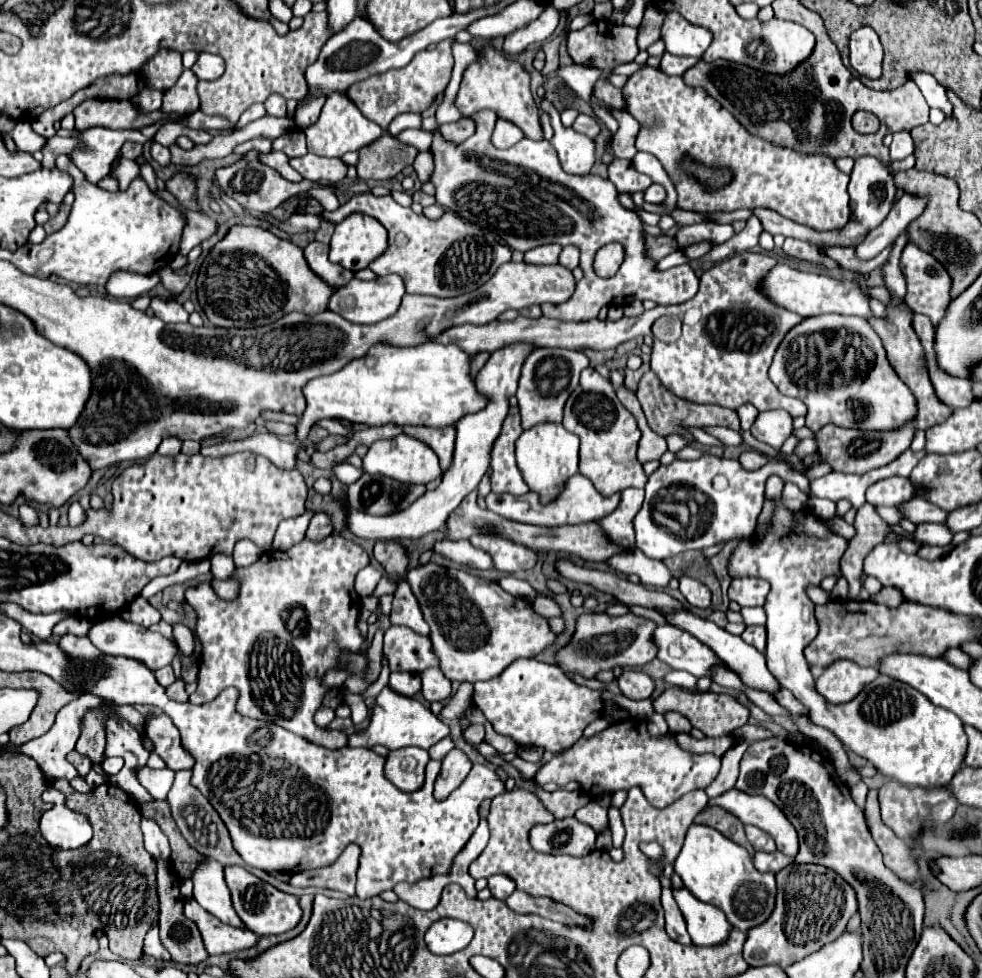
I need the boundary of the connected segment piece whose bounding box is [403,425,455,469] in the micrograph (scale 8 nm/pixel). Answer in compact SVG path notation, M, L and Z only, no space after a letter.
M405 425L403 431L407 435L413 435L415 439L421 439L423 443L427 443L437 453L437 457L441 461L441 469L447 469L447 465L451 463L453 443L455 443L455 427L453 425L447 425L447 427Z

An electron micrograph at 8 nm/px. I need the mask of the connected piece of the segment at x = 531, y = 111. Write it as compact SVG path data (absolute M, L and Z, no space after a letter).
M485 47L483 53L485 55L477 63L471 63L465 69L463 81L461 81L461 87L459 87L459 93L455 97L455 107L463 113L463 117L471 117L477 111L491 109L491 111L497 113L499 119L507 119L507 121L515 123L523 131L523 135L527 139L543 141L543 129L541 129L541 123L539 123L539 109L535 105L535 99L533 99L533 93L531 93L531 87L529 87L529 73L519 63L511 61L509 57L505 57L501 51L493 51L491 47Z

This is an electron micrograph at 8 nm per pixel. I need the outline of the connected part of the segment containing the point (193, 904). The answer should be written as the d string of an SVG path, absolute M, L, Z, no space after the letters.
M195 899L185 901L185 915L193 919L199 927L209 955L231 955L237 951L251 949L259 941L259 937L247 929L221 923L217 917L207 913Z

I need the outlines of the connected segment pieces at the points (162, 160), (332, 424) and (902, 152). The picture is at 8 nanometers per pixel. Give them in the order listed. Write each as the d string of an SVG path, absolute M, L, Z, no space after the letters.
M156 141L152 142L150 153L152 159L161 166L166 166L171 163L171 153L169 148L162 146Z
M322 419L320 421L317 421L314 426L325 428L330 434L341 435L346 439L349 439L350 437L348 430L335 419Z
M897 131L893 133L893 143L891 143L891 159L905 159L907 155L913 153L913 139L909 131Z

